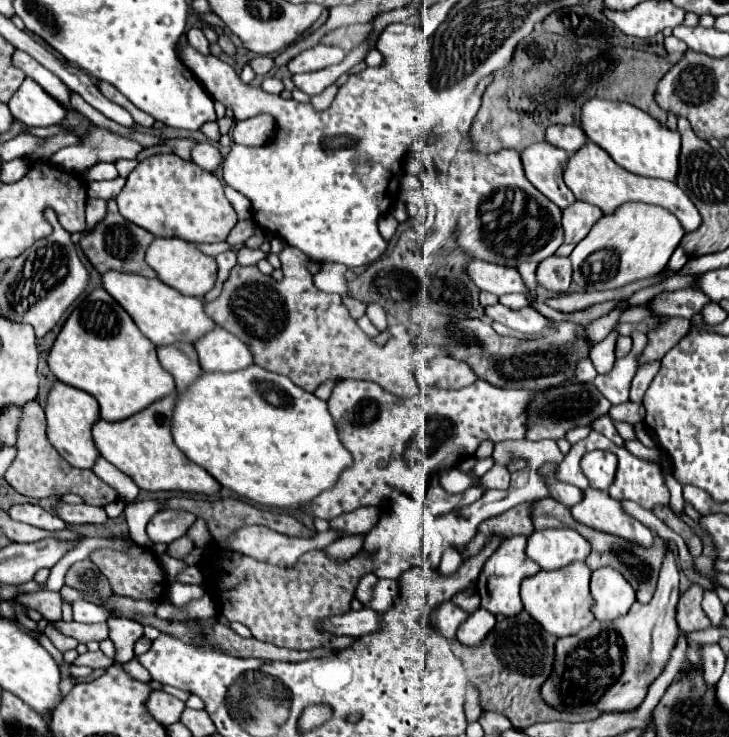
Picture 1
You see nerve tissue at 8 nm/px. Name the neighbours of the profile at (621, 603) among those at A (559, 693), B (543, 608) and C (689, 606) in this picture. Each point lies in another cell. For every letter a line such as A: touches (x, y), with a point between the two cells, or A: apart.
A: touches (617, 617)
B: touches (591, 597)
C: apart

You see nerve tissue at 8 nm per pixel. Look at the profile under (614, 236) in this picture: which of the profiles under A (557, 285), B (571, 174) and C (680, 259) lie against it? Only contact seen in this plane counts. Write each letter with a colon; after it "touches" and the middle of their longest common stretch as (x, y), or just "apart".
A: touches (572, 268)
B: touches (651, 204)
C: touches (670, 256)

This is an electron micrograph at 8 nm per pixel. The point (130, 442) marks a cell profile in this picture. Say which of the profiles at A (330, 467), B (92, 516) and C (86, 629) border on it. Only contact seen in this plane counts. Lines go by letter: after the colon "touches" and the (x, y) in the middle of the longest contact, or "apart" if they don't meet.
A: touches (183, 452)
B: apart
C: apart

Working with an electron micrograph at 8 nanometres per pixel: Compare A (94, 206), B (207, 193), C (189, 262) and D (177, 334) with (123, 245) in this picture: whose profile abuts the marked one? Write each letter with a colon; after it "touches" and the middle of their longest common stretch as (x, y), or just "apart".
A: touches (101, 219)
B: touches (131, 221)
C: touches (145, 259)
D: touches (129, 272)

